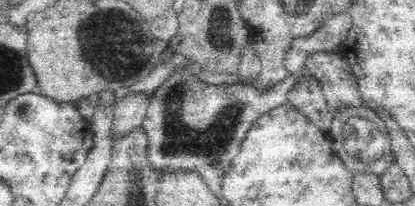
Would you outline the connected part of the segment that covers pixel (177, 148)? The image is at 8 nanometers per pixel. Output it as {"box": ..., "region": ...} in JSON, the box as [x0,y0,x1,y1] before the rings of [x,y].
{"box":[141,69,302,188],"region":[[[178,69],[152,95],[141,125],[148,138],[152,167],[158,174],[198,171],[208,188],[220,187],[251,125],[267,111],[287,103],[287,93],[302,79],[302,72],[276,83],[270,91],[259,91],[246,82],[210,85],[196,78],[191,69]]]}

